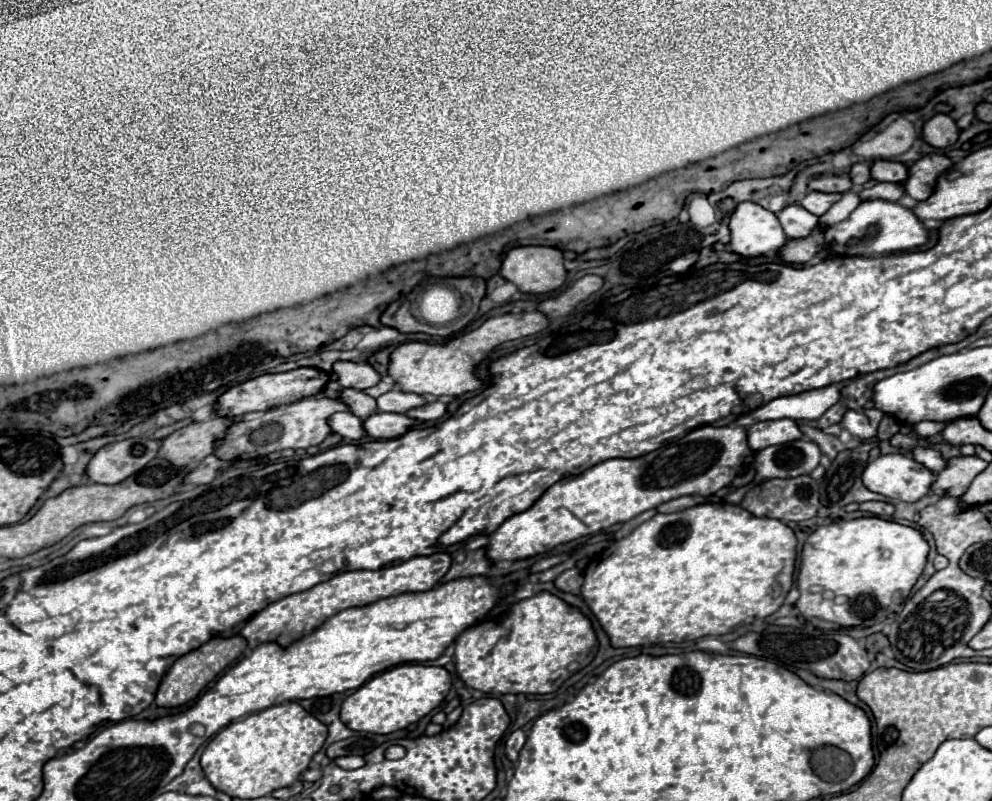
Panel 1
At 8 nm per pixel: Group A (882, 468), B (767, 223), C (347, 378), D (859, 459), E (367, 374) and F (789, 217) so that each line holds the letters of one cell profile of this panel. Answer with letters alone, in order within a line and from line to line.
A
B
C E
D
F

